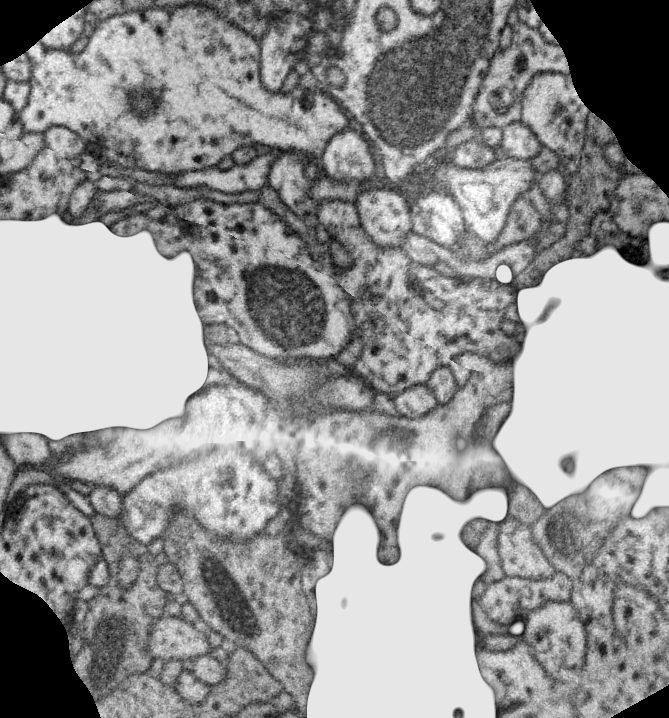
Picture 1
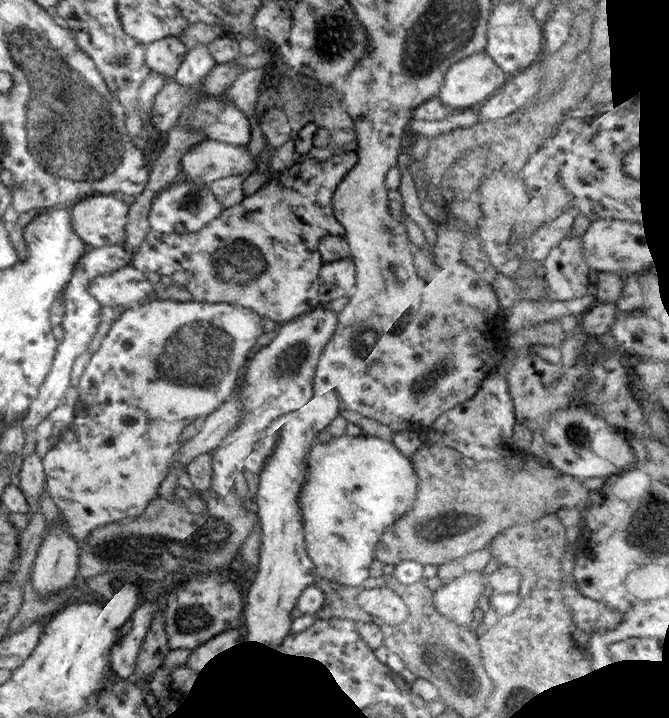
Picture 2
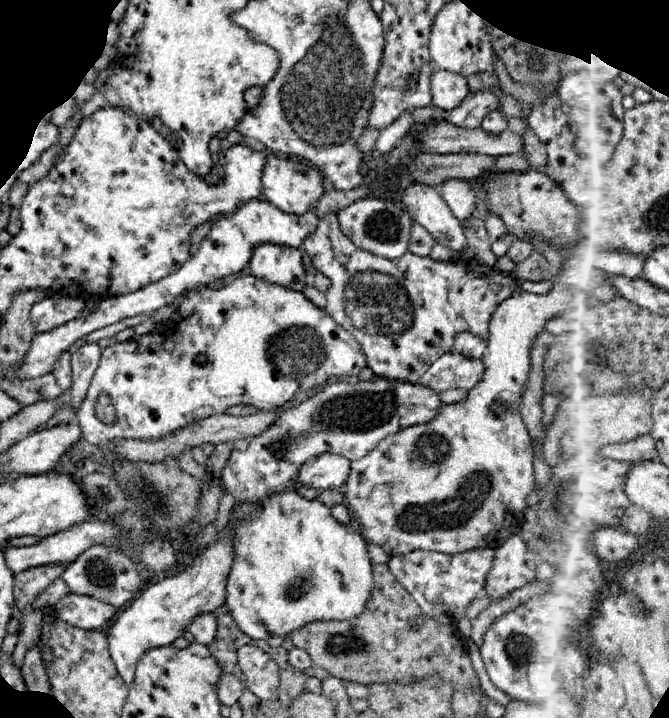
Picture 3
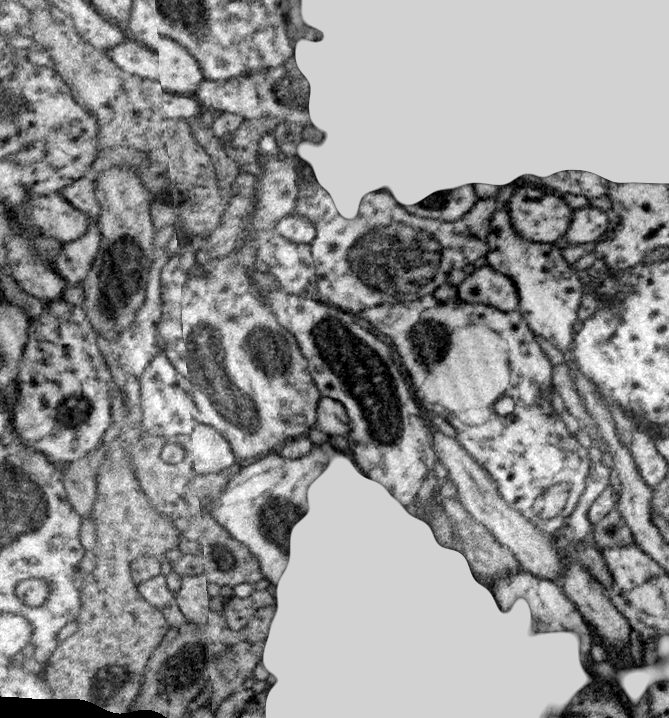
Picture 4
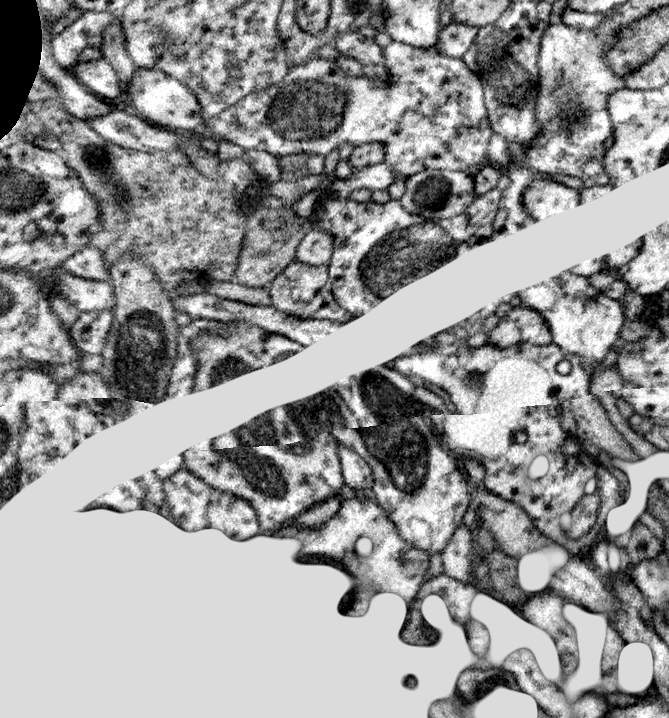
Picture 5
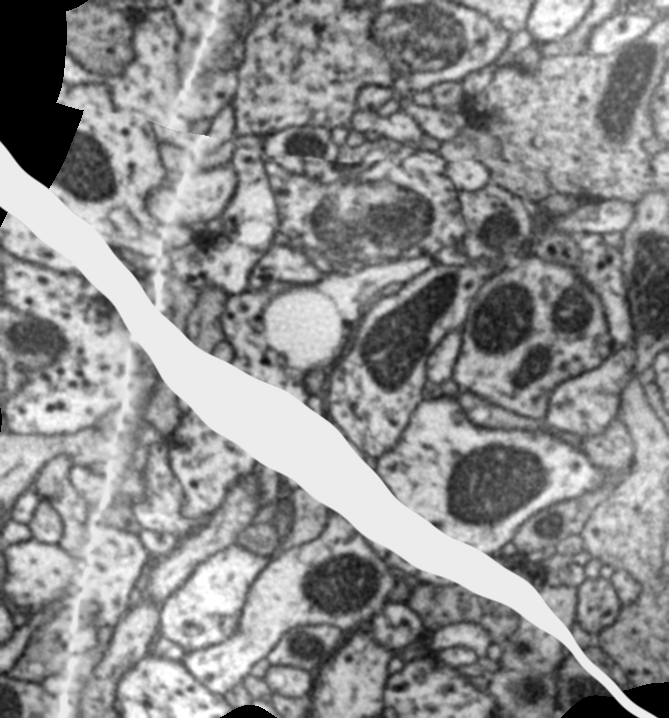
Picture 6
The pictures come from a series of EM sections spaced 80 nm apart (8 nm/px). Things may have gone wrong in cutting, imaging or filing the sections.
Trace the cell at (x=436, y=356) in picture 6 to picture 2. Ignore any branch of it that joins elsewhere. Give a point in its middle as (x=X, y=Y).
(x=284, y=571)

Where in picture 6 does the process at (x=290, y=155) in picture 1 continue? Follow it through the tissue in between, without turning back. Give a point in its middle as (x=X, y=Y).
(x=281, y=265)

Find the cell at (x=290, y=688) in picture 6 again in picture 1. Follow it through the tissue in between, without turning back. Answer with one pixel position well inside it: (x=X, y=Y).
(x=25, y=447)

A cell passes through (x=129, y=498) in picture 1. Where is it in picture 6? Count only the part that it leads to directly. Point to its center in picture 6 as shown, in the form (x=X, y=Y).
(x=468, y=490)

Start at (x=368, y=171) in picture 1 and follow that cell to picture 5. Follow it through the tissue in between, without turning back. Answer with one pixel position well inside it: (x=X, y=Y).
(x=552, y=205)

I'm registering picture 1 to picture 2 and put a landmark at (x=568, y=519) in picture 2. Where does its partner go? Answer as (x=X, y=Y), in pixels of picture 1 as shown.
(x=284, y=702)

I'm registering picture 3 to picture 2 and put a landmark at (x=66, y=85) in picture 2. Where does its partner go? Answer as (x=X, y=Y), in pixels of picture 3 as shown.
(x=348, y=58)

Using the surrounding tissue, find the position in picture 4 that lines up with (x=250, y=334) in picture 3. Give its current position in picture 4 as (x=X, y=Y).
(x=478, y=357)

